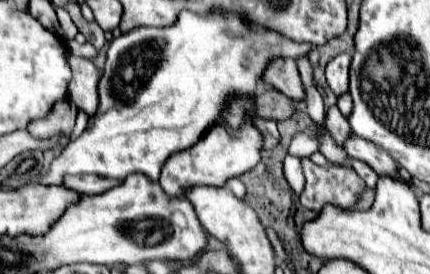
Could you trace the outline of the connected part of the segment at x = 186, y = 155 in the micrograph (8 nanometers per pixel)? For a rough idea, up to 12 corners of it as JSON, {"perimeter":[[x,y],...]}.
{"perimeter":[[217,122],[171,154],[161,188],[225,186],[261,160],[261,130]]}

